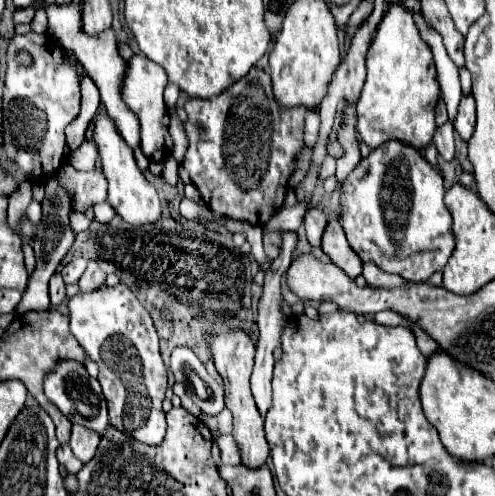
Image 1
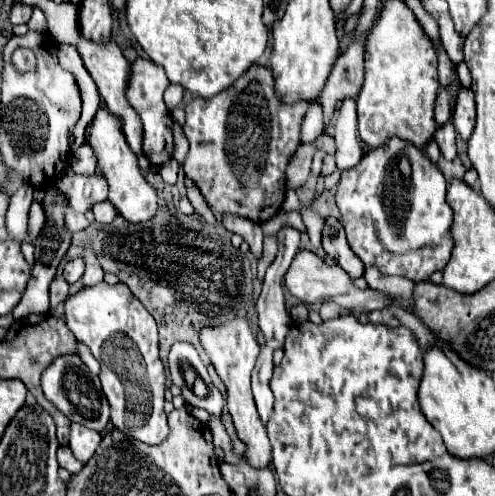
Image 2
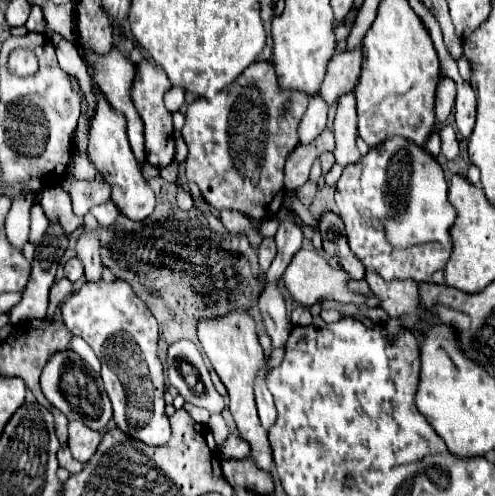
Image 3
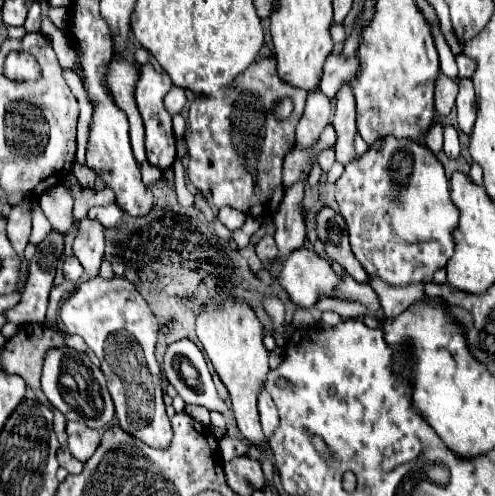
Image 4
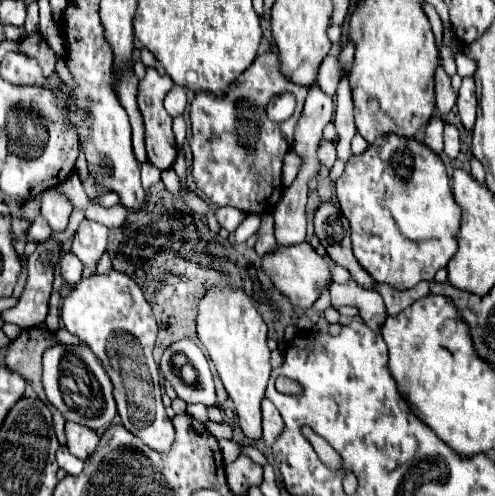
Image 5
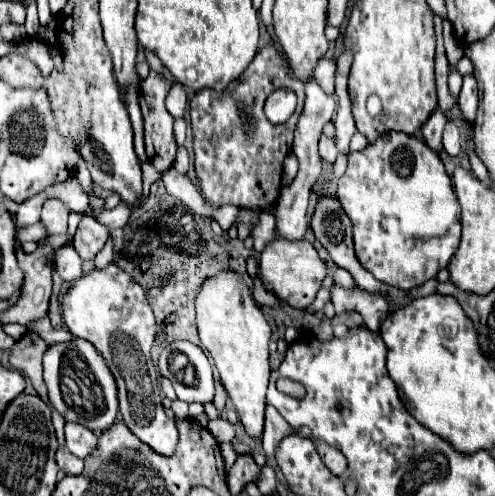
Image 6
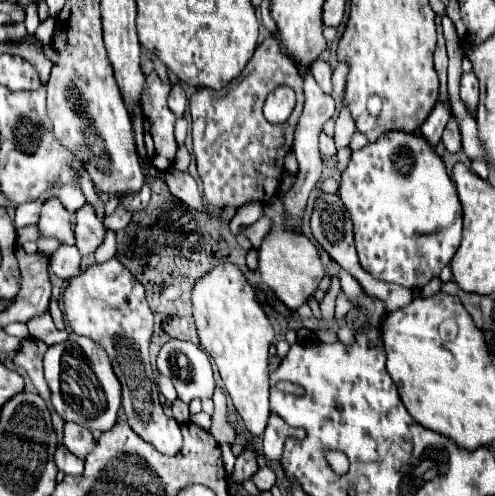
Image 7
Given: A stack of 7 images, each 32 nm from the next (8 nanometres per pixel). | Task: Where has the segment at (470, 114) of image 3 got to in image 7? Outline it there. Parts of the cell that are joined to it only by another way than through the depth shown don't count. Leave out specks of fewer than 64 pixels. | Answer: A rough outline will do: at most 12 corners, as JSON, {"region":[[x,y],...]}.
{"region":[[462,74],[460,100],[474,114],[478,106],[478,80]]}

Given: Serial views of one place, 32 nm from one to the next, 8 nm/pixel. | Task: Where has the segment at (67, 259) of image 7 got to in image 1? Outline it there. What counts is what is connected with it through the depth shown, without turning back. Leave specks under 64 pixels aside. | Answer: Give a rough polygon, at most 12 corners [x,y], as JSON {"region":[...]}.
{"region":[[74,258],[62,268],[66,284],[76,284],[86,270],[84,258]]}

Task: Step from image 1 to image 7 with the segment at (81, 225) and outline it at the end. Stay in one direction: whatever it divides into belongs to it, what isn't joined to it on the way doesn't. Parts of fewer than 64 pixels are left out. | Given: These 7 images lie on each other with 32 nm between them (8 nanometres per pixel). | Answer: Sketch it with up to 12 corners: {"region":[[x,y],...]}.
{"region":[[58,198],[44,202],[38,228],[74,244],[70,212]]}

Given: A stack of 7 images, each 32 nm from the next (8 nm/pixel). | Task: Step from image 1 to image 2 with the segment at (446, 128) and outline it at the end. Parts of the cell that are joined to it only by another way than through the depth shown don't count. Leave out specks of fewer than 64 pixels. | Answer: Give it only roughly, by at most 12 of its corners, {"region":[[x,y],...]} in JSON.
{"region":[[440,126],[434,140],[446,160],[456,158],[456,128]]}

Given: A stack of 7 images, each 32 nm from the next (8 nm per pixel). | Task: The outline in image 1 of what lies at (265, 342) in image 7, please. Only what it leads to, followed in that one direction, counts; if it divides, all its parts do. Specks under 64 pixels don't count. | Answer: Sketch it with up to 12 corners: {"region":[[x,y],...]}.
{"region":[[244,330],[210,338],[242,464],[270,456],[250,392],[254,342]]}

